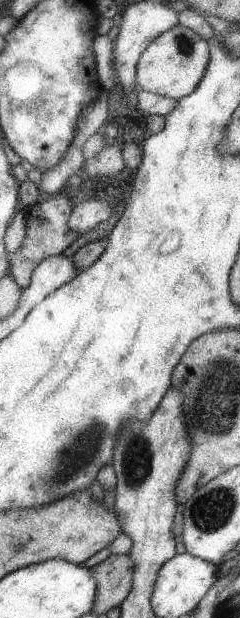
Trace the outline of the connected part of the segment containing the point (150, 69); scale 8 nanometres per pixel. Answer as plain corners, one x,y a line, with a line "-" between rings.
176,25
168,28
152,44
144,48
135,66
135,84
137,89
148,91
163,97
178,100
188,96
198,86
208,65
208,43
191,28

